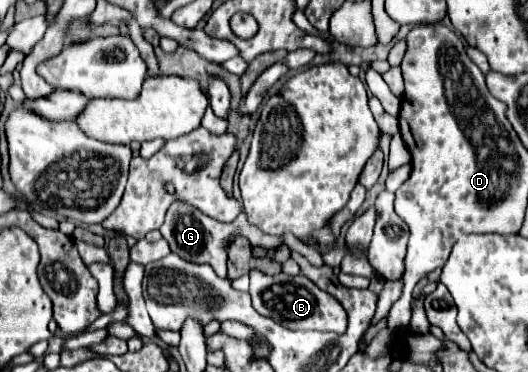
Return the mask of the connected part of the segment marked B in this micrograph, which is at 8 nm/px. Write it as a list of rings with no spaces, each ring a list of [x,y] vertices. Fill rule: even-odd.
[[[250,271],[250,295],[254,309],[274,319],[286,329],[292,331],[332,331],[338,335],[346,333],[346,311],[342,311],[342,305],[332,297],[326,295],[326,291],[314,287],[310,279],[304,279],[304,275],[262,275],[260,271]]]

